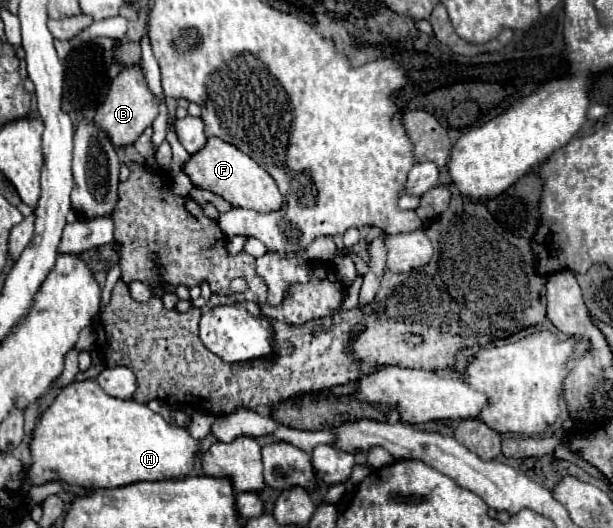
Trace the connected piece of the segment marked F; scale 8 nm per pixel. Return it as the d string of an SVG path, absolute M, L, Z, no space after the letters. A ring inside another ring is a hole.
M208 138L206 146L200 152L192 154L190 160L184 164L184 172L190 176L196 188L210 190L228 200L232 206L272 212L278 210L284 202L284 196L280 194L274 178L264 168L260 168L248 154L220 138Z

